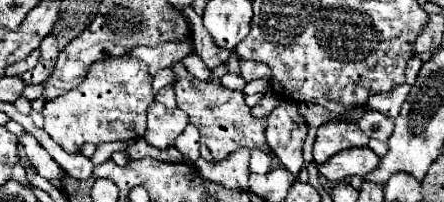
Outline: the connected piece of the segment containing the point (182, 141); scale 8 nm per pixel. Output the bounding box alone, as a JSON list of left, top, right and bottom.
[173,125,199,163]

